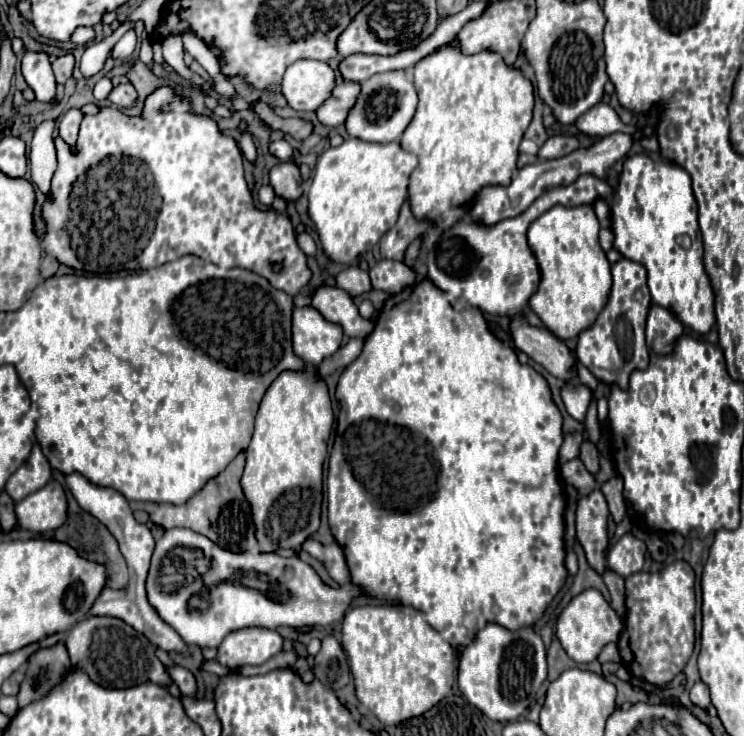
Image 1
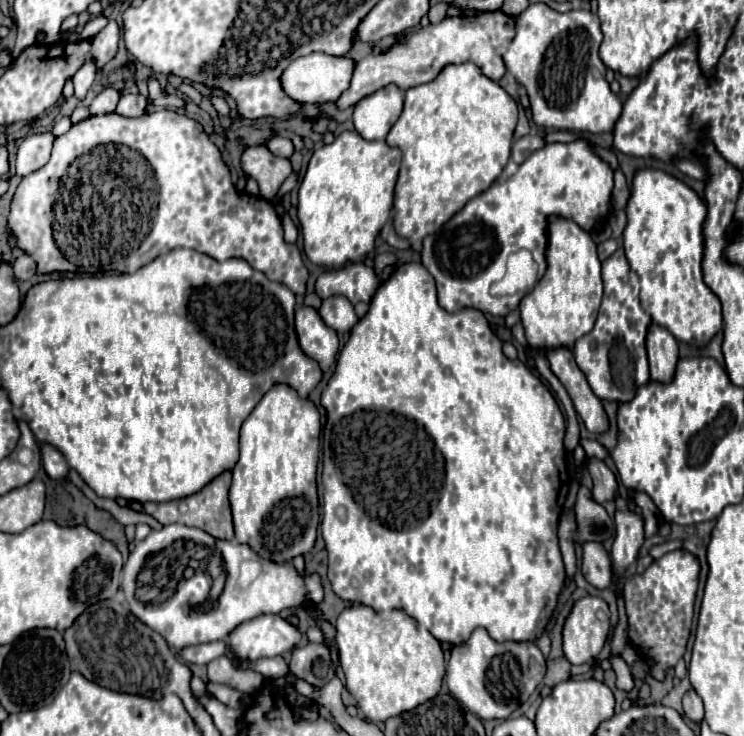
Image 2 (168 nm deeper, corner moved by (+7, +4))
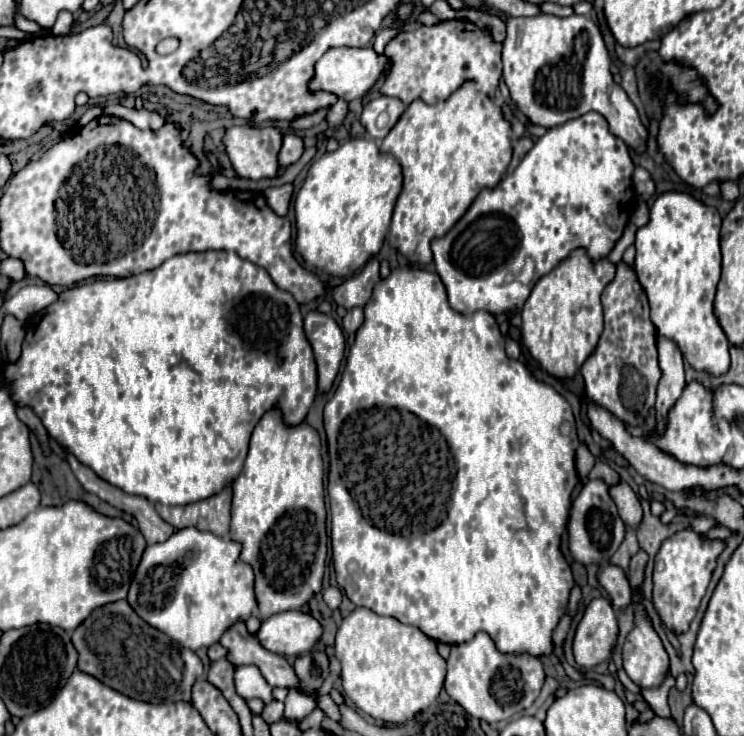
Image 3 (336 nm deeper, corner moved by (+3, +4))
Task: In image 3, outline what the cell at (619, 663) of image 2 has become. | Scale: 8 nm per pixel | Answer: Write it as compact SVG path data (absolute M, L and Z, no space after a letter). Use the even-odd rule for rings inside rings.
M667 675L665 681L661 683L661 687L653 687L653 689L643 689L643 687L641 687L641 695L643 695L643 699L649 703L649 707L655 711L655 715L669 717L667 695L669 695L669 689L675 686L675 682L674 677Z

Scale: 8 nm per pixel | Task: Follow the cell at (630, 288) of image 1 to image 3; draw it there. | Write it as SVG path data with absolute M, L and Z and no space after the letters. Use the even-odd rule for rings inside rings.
M623 261L617 263L615 279L605 287L601 303L605 311L605 329L597 347L581 367L585 391L589 399L611 411L623 423L643 425L649 409L655 405L655 389L661 369L657 365L655 325L649 319L647 297L631 265Z

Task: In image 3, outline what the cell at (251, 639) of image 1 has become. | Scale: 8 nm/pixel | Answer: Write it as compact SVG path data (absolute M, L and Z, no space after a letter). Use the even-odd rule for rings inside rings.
M283 611L263 619L255 637L271 653L301 655L311 651L321 637L321 625L303 611Z

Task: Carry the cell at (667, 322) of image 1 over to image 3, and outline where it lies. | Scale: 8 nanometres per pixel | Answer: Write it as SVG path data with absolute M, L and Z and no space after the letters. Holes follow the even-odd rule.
M659 337L657 351L659 351L659 367L661 367L663 375L661 375L661 381L657 387L655 411L657 411L659 429L663 429L667 411L679 399L687 381L685 381L685 371L683 371L683 353L679 351L679 347L671 339Z

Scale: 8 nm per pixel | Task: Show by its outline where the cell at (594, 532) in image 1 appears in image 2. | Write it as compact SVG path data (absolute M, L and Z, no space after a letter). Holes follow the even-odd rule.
M601 543L583 545L583 567L585 579L597 589L607 589L613 583L613 563Z

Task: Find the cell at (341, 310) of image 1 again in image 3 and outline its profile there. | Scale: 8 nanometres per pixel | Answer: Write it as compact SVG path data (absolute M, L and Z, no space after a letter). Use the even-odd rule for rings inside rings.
M353 307L353 309L347 309L347 313L341 319L341 325L343 325L343 329L347 333L355 333L359 329L361 321L363 321L363 309L361 307Z

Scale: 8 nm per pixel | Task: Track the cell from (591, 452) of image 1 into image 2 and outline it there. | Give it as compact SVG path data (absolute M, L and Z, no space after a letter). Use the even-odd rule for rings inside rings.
M591 459L587 469L589 469L591 479L593 479L593 499L597 503L615 501L615 497L619 493L619 485L617 485L615 473L599 459Z

